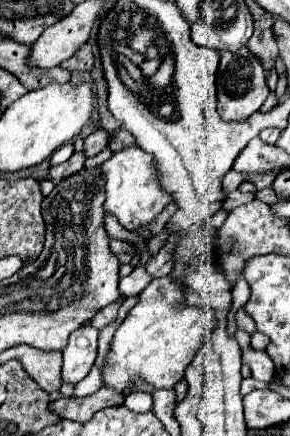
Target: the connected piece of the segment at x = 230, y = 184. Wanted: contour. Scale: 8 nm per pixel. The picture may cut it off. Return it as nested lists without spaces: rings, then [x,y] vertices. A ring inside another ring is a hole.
[[[228,172],[226,174],[226,178],[224,178],[224,190],[226,190],[226,194],[228,192],[232,192],[232,190],[236,190],[242,182],[246,182],[246,176],[244,174],[240,174],[240,172]]]

